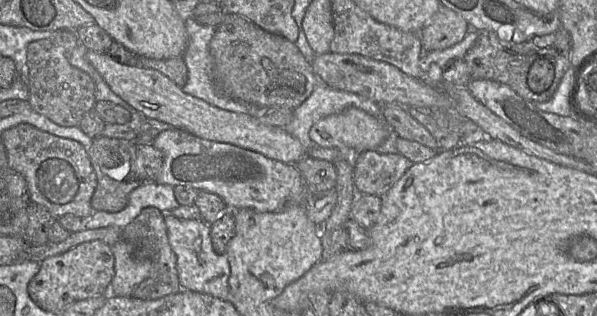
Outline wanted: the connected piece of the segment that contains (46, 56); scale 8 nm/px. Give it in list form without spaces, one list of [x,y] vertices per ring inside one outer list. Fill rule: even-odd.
[[[56,30],[48,38],[27,47],[27,87],[31,108],[63,127],[79,126],[83,116],[94,109],[96,86],[84,71],[72,66],[69,59],[79,44],[76,31]]]

